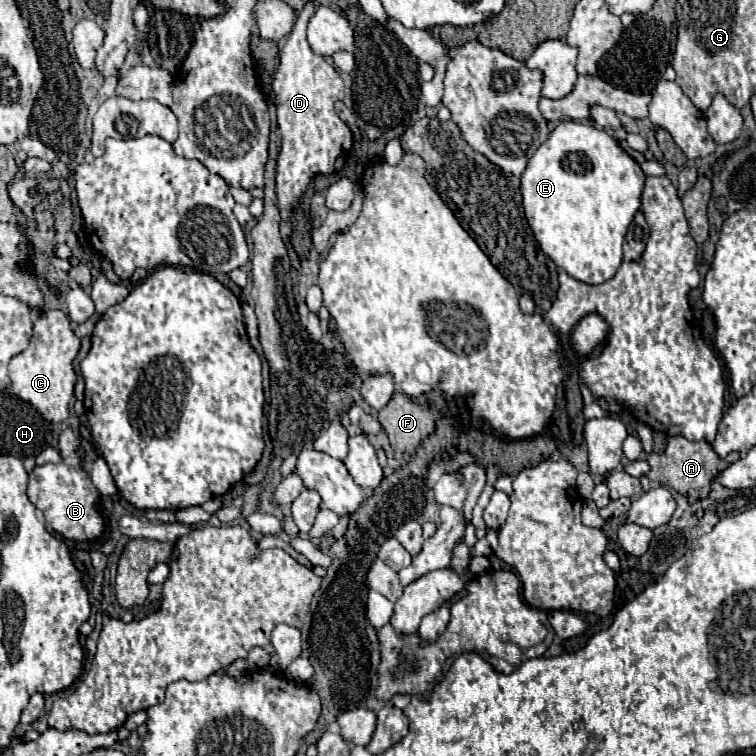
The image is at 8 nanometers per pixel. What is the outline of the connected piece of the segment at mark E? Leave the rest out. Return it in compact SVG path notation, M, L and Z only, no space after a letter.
M562 120L528 160L520 186L524 214L542 252L580 282L610 280L622 262L622 242L640 208L644 180L642 168L604 130Z

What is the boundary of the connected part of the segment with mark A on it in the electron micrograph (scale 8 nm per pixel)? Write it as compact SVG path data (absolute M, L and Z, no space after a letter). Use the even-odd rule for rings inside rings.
M672 436L662 454L654 454L654 452L648 454L646 460L652 468L648 472L648 478L652 484L662 484L662 486L674 488L676 492L686 496L686 500L692 504L692 502L706 498L710 494L710 486L714 484L714 478L739 458L739 453L732 452L726 460L720 460L708 442L704 442L704 440L702 442L690 442L682 436Z

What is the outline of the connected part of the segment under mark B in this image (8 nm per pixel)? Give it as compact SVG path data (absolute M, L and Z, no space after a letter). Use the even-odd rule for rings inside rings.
M68 428L66 432L62 432L62 436L60 436L60 454L62 454L60 464L36 466L30 472L28 498L36 508L40 508L44 512L50 532L58 532L64 538L74 538L74 540L98 538L104 530L104 520L96 510L96 502L98 502L100 494L94 488L94 484L90 482L90 476L80 466L78 430Z

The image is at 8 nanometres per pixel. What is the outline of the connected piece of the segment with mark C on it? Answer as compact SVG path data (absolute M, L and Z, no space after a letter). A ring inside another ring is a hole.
M44 310L34 322L34 334L30 346L14 356L8 364L12 390L18 398L32 404L44 420L48 422L64 422L68 418L68 404L74 396L76 374L72 368L72 360L80 350L80 340L70 328L70 320L60 310Z

